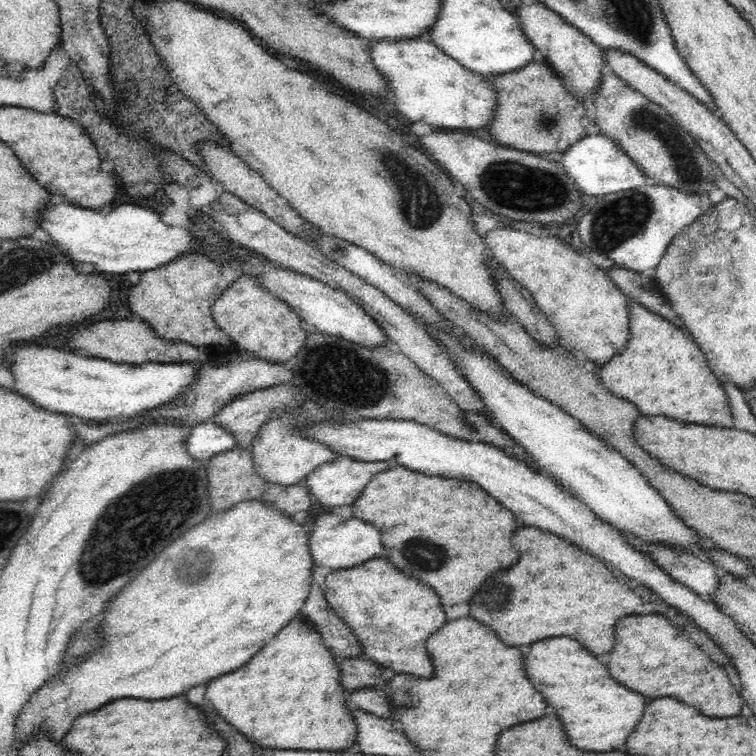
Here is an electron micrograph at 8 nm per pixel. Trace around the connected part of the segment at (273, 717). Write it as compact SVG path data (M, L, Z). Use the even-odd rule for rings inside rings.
M299 615L238 670L210 680L205 697L220 718L234 725L242 736L258 747L340 753L356 743L356 725L348 709L348 691L340 683L339 663L324 645L316 627Z

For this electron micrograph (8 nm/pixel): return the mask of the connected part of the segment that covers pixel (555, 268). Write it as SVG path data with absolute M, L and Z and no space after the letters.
M499 227L490 230L484 238L491 256L507 270L509 276L522 288L530 291L536 305L542 310L566 347L591 360L598 368L622 351L627 342L627 323L630 322L630 308L626 295L612 282L606 270L590 262L585 255L570 250L562 240L554 236L540 237L514 227Z

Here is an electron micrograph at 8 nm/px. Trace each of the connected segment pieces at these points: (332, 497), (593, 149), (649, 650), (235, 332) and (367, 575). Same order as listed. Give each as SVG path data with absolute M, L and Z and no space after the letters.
M337 456L333 461L324 462L317 466L316 470L308 474L304 483L308 488L308 493L314 494L322 507L331 510L334 507L354 505L370 479L374 478L378 472L388 470L391 465L392 463L387 461L364 462L350 457Z
M598 132L575 142L563 153L561 158L561 164L566 169L568 178L588 196L612 194L612 192L620 192L620 190L636 188L641 185L640 182L649 183L642 167L638 167L638 163L634 163L634 160L612 138Z
M658 612L620 618L616 626L616 646L606 662L610 674L620 684L644 696L674 696L706 716L726 718L740 715L743 698L728 679L722 665L696 646L684 631Z
M239 276L215 301L212 316L238 348L272 363L294 361L306 338L302 320L286 302L262 289L254 277Z
M370 558L358 567L339 569L327 576L325 597L327 604L336 615L352 629L359 642L362 642L362 658L383 668L394 670L396 675L432 678L434 666L430 654L426 654L426 640L446 622L446 614L440 606L436 592L420 580L404 576L392 562L384 558Z

